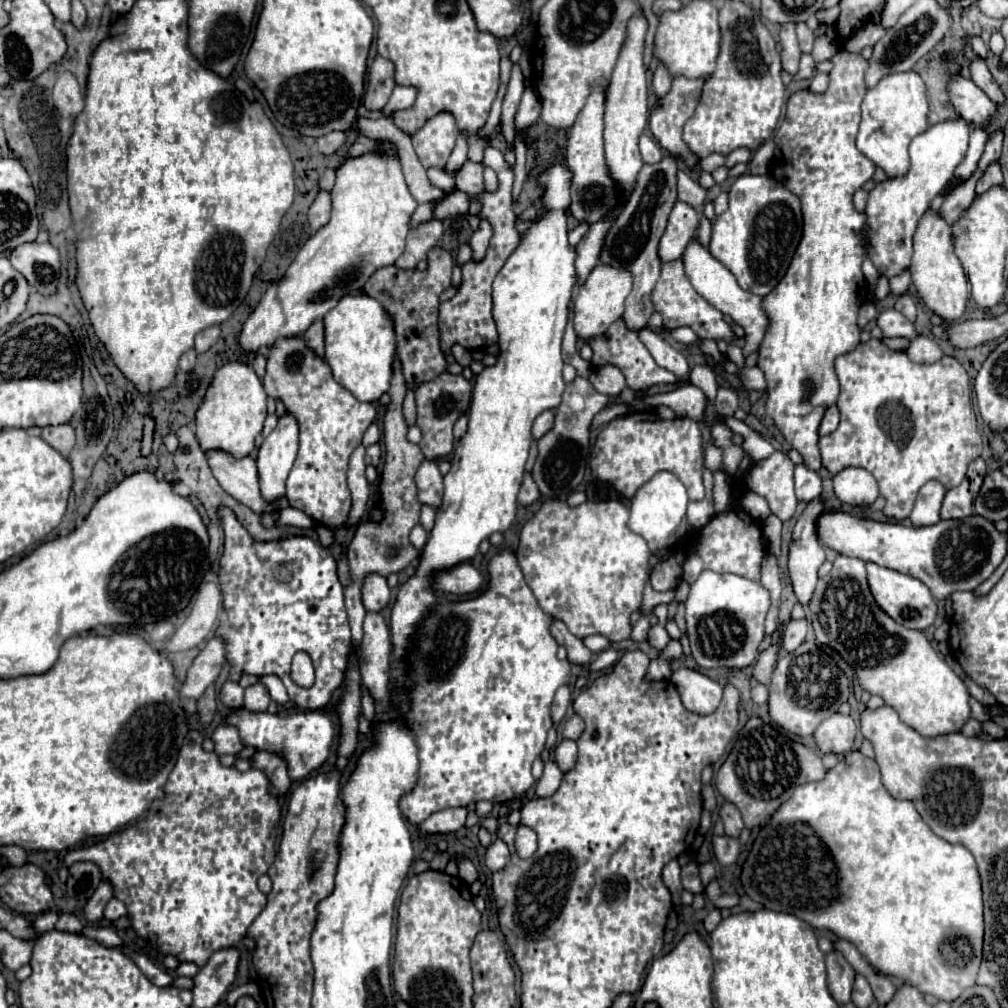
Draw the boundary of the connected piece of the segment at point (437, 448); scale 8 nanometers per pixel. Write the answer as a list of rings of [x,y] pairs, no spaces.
[[[440,374],[432,382],[424,382],[416,388],[416,406],[418,406],[418,422],[416,426],[422,430],[422,440],[420,440],[420,450],[428,460],[440,460],[452,452],[454,436],[452,436],[452,426],[454,422],[468,412],[472,398],[472,384],[460,374]]]

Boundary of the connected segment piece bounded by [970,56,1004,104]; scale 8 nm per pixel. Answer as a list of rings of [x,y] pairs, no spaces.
[[[978,56],[978,58],[974,58],[974,60],[970,62],[970,78],[972,78],[972,82],[974,82],[978,88],[982,88],[982,90],[988,94],[988,98],[990,98],[992,102],[996,102],[996,104],[1004,102],[1004,94],[1002,94],[1000,86],[994,82],[994,78],[992,78],[992,74],[990,74],[984,58]]]

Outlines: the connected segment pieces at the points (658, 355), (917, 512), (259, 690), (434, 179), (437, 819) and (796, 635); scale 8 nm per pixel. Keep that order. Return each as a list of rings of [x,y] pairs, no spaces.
[[[642,328],[638,332],[640,340],[644,342],[644,346],[648,348],[648,352],[652,354],[652,358],[656,360],[658,366],[674,372],[678,378],[686,378],[690,368],[688,368],[688,362],[684,358],[684,354],[680,354],[678,350],[674,350],[660,334],[648,330],[648,328]]]
[[[928,482],[920,488],[914,510],[910,514],[910,522],[914,526],[932,526],[940,520],[940,506],[946,490],[940,482]]]
[[[254,684],[250,688],[246,688],[246,694],[244,694],[244,706],[248,710],[254,710],[254,712],[264,712],[270,704],[270,694],[266,690],[264,684]]]
[[[432,168],[432,170],[426,170],[428,172],[428,178],[430,182],[436,186],[436,188],[450,188],[454,186],[454,178],[446,174],[446,170],[440,170],[440,168]]]
[[[448,808],[448,810],[432,814],[418,828],[432,834],[448,834],[448,832],[460,830],[464,822],[466,822],[466,808]]]
[[[790,620],[784,632],[784,650],[788,652],[796,650],[804,642],[806,630],[808,630],[808,620]]]

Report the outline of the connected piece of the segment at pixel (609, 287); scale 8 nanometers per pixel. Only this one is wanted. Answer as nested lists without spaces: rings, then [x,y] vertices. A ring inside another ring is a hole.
[[[598,264],[590,276],[584,280],[584,284],[578,288],[578,296],[574,300],[574,330],[576,334],[588,342],[594,336],[604,334],[604,330],[608,330],[608,326],[618,320],[624,312],[624,300],[632,290],[632,276],[628,270],[620,270],[614,266],[604,266]]]

